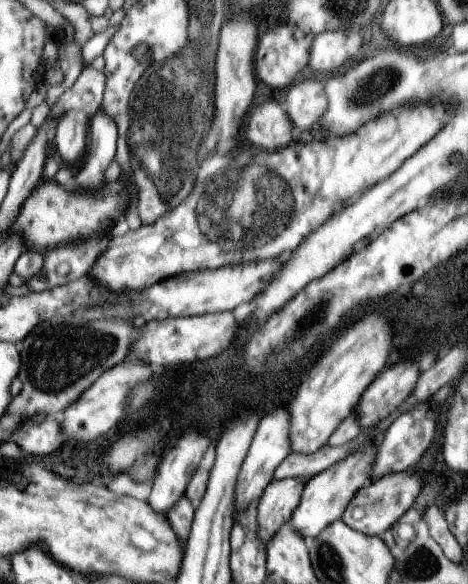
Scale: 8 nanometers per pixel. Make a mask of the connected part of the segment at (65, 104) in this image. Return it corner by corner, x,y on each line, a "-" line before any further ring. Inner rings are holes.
87,64
72,86
58,97
48,116
60,117
66,110
80,110
89,117
100,109
104,88
103,70
96,70

